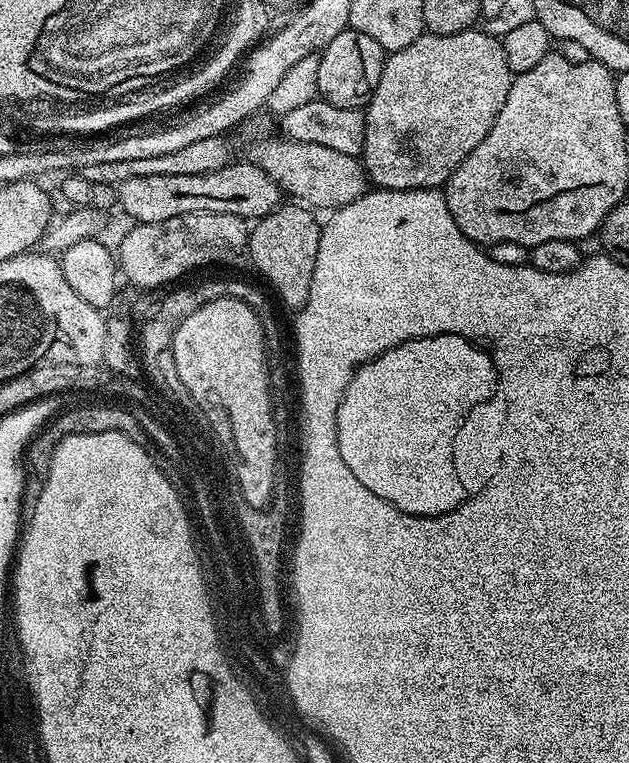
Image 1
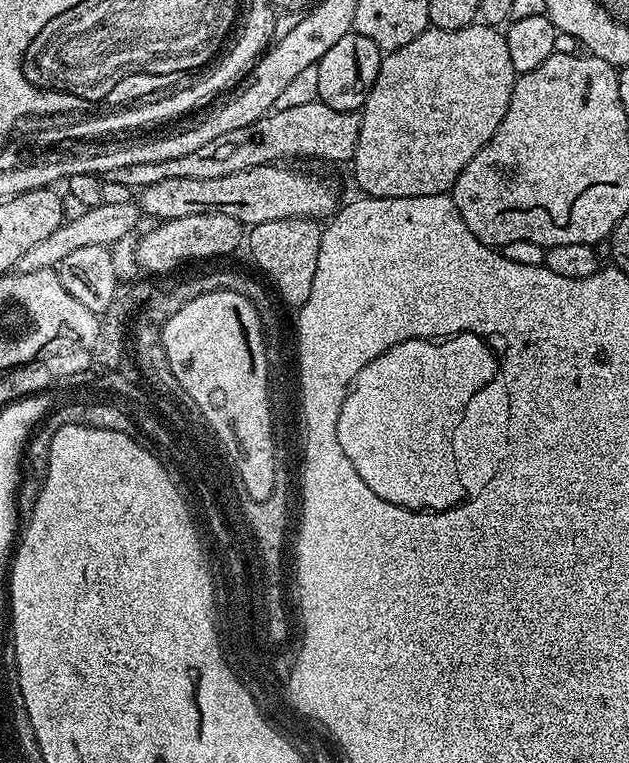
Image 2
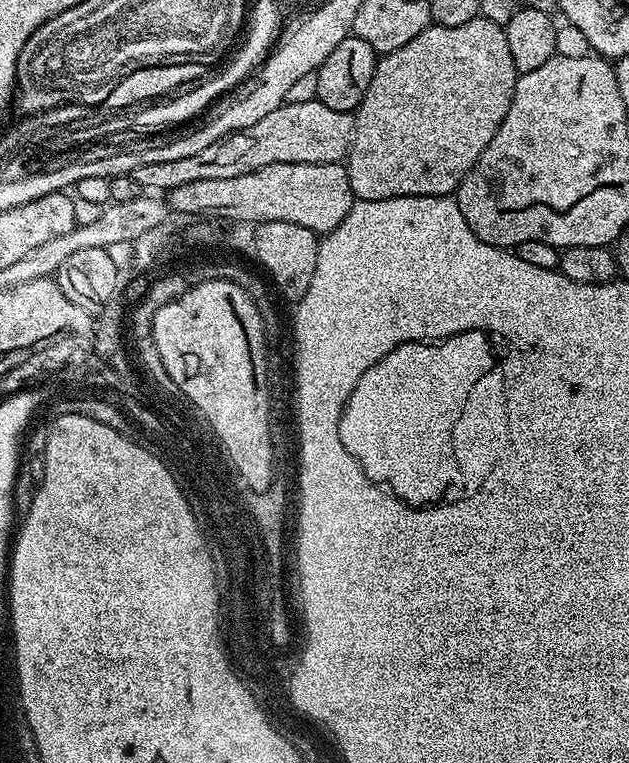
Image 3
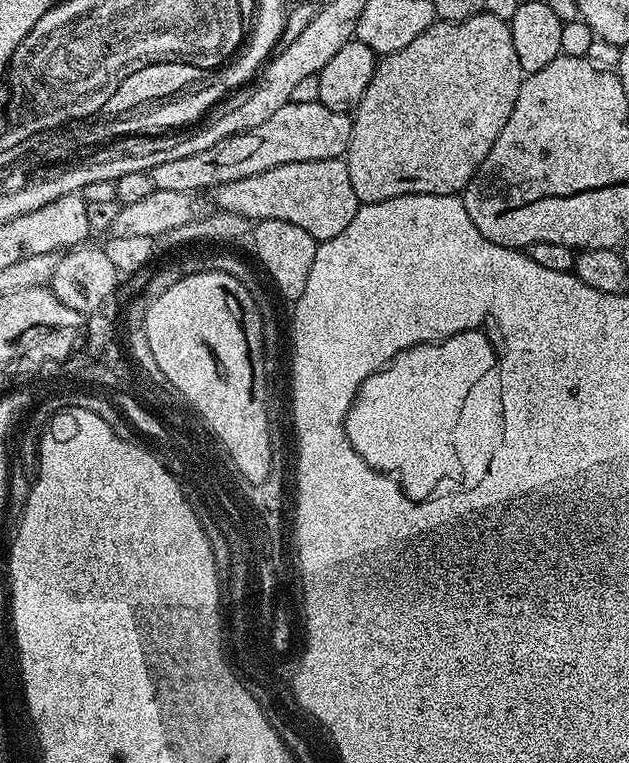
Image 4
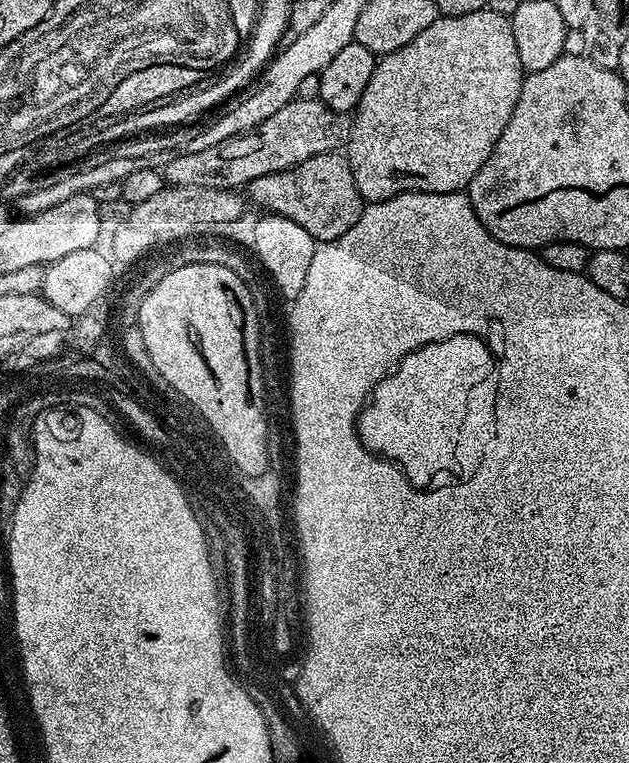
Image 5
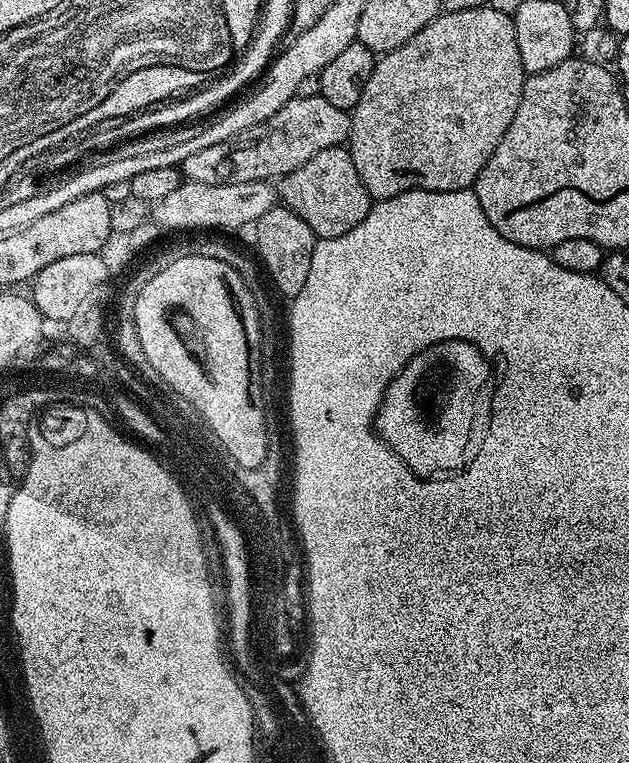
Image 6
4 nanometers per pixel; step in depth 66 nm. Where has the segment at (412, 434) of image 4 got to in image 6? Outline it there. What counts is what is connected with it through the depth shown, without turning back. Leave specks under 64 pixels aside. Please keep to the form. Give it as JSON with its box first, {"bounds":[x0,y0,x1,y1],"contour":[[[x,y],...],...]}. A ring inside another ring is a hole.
{"bounds":[374,340,494,478],"contour":[[[447,340],[444,344],[435,349],[434,355],[448,367],[448,372],[452,377],[449,378],[448,384],[452,389],[448,392],[448,401],[444,404],[444,416],[437,420],[427,420],[424,412],[420,409],[420,383],[424,380],[424,375],[432,368],[431,355],[421,354],[412,359],[401,372],[396,375],[390,382],[390,386],[384,391],[384,400],[380,404],[380,409],[376,411],[374,427],[377,432],[406,462],[406,466],[411,472],[416,473],[421,478],[440,478],[445,474],[455,474],[463,472],[468,463],[478,454],[478,450],[484,441],[484,435],[488,432],[488,422],[490,419],[487,411],[480,412],[480,408],[487,409],[488,404],[488,387],[493,387],[494,373],[491,364],[487,358],[480,353],[476,347],[465,340]]]}

